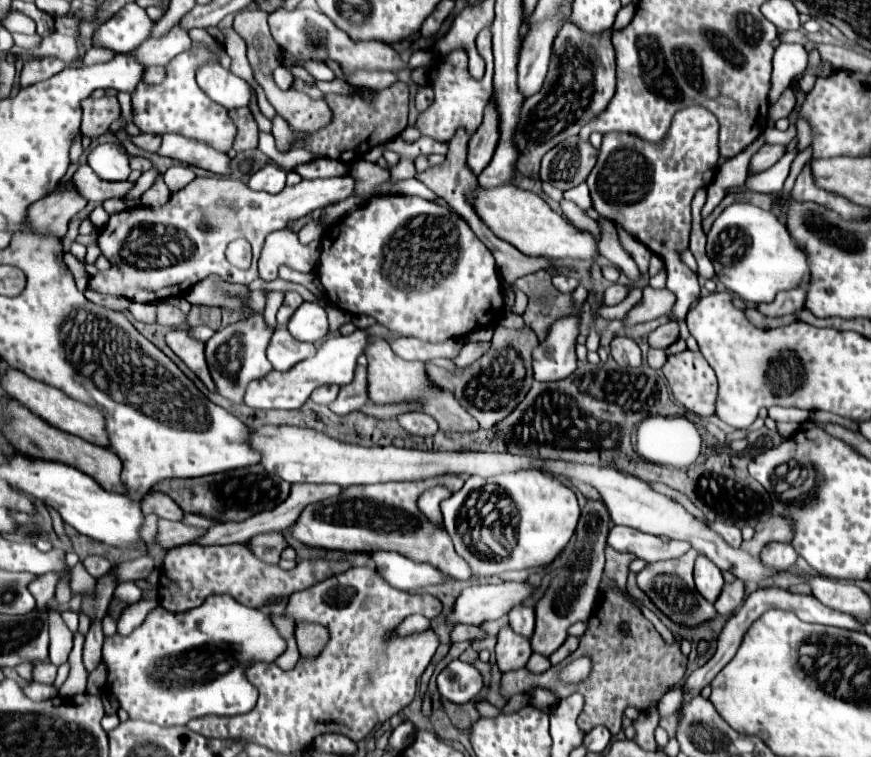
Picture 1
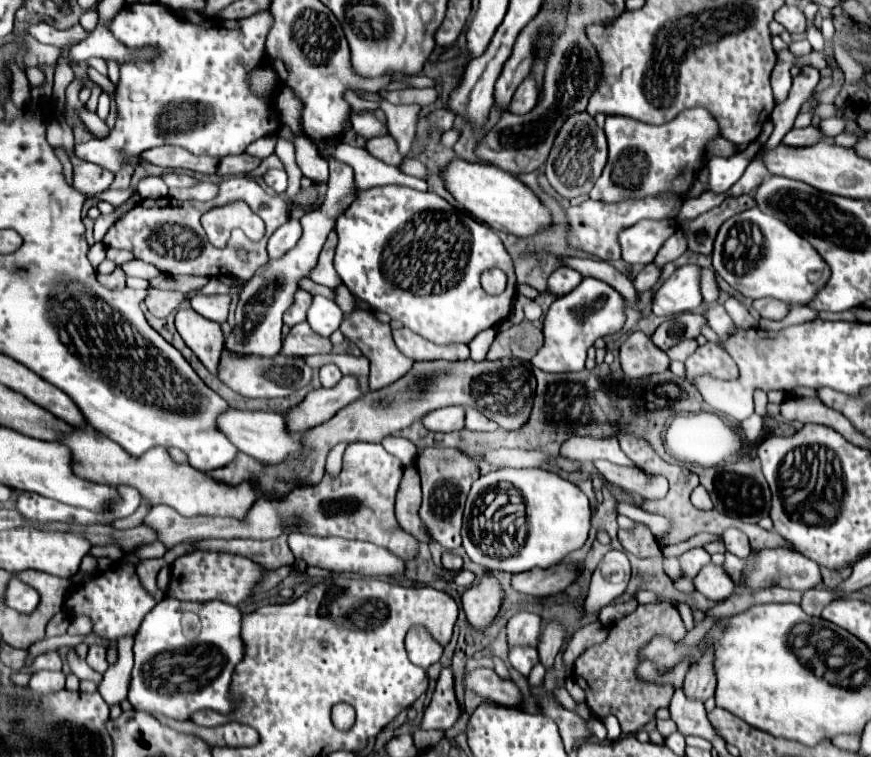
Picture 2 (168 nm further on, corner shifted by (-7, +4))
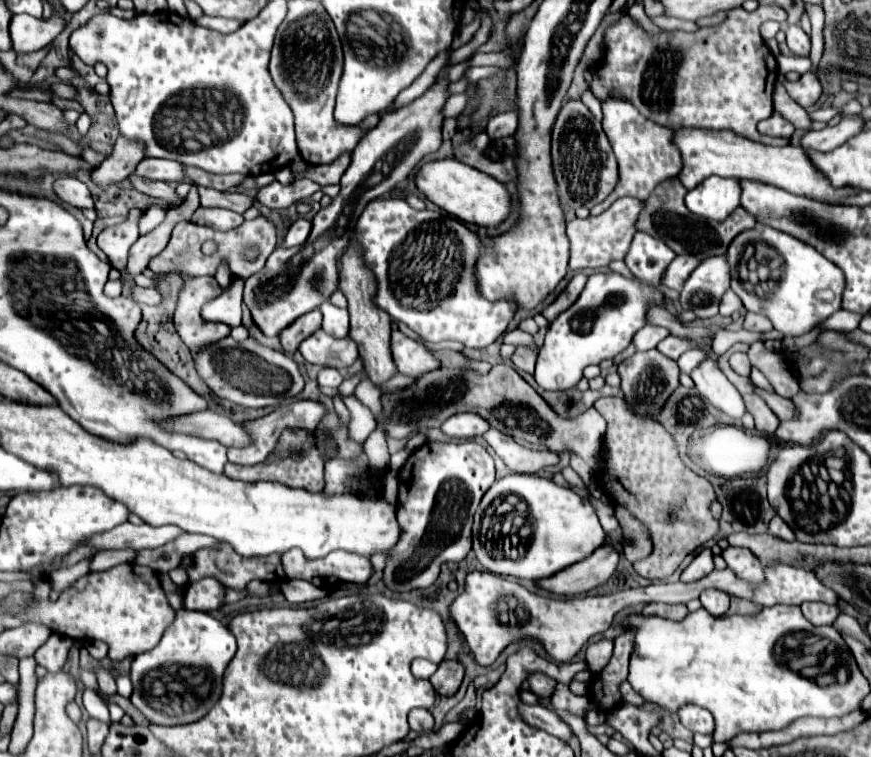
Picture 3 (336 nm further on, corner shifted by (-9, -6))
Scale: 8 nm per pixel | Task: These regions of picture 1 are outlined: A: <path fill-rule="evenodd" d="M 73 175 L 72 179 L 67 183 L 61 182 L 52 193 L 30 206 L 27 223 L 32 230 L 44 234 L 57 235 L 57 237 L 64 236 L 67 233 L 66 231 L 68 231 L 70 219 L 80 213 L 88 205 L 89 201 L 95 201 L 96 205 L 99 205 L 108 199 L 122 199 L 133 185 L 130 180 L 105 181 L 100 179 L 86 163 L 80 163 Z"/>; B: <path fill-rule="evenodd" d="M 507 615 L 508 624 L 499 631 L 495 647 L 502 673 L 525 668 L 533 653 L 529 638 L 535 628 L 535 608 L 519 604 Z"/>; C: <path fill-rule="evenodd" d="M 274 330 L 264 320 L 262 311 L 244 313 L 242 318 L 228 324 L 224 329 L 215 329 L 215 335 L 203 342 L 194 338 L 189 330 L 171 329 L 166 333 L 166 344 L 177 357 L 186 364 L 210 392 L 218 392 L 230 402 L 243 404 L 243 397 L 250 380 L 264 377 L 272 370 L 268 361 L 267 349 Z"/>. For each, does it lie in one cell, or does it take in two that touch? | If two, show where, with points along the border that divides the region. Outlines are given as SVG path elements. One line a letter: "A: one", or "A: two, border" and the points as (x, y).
A: two, border (71, 180), (73, 186), (88, 201)
B: two, border (508, 623), (515, 632), (528, 638)
C: two, border (205, 342), (205, 360), (217, 391)

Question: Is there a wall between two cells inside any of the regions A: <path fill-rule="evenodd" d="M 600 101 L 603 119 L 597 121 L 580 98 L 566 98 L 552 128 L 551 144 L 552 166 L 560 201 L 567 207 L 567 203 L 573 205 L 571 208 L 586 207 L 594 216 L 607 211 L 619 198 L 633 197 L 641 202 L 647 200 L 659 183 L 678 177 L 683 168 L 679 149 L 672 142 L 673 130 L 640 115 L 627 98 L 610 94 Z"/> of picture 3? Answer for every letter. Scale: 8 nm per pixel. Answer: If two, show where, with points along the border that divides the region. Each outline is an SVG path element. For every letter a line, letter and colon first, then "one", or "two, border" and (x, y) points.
A: two, border (600, 121), (602, 131), (616, 158), (618, 180), (611, 192), (589, 209)

